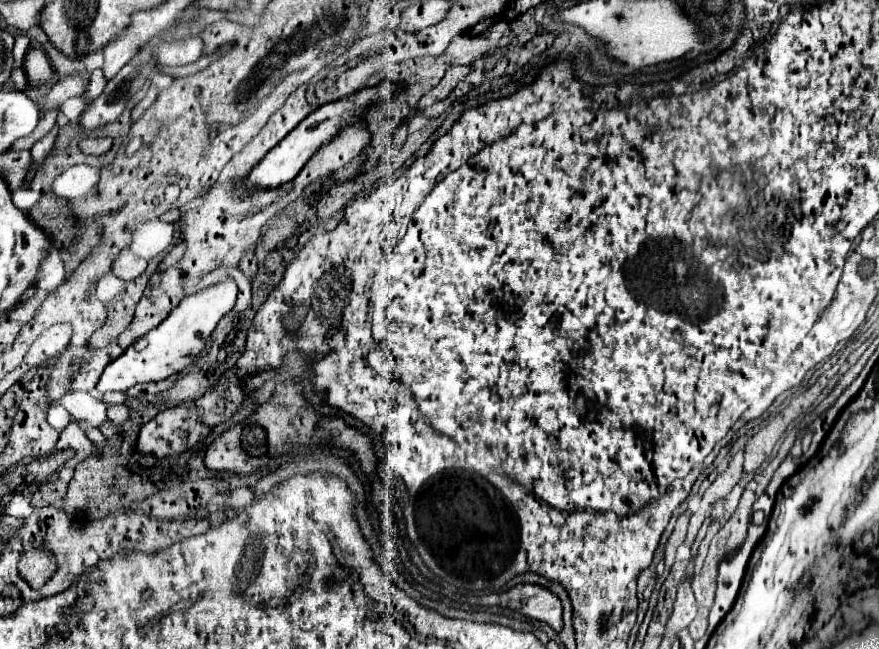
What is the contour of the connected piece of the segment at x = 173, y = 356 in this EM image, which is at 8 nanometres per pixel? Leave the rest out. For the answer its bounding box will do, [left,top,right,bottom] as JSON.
[95,277,237,393]

